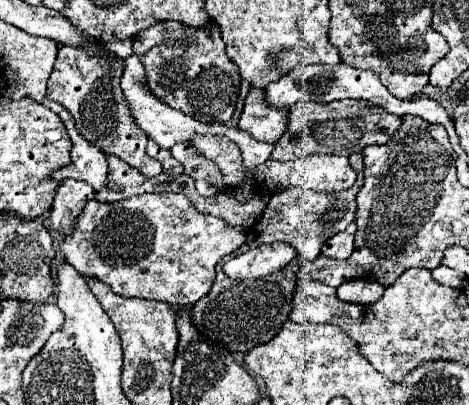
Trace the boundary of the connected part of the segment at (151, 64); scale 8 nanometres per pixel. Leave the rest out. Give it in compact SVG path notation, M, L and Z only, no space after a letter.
M168 20L169 42L155 45L145 55L141 55L141 63L147 71L149 89L153 95L173 109L179 109L191 117L197 117L201 123L219 123L231 119L235 111L235 103L239 97L239 71L237 65L227 57L225 43L217 25L209 23L197 29L192 36L192 43L184 39L180 27L184 25Z

